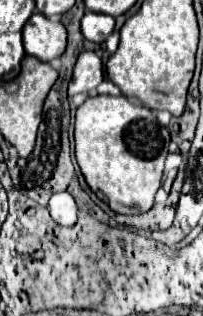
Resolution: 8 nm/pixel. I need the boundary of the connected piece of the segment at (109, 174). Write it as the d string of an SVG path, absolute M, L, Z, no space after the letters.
M104 94L90 96L76 110L74 138L76 138L76 160L80 164L80 170L88 182L88 186L114 212L142 214L154 206L156 190L162 184L162 172L164 172L164 160L168 154L170 132L158 124L158 120L150 108L146 108L138 102L130 102L126 96L104 96Z

